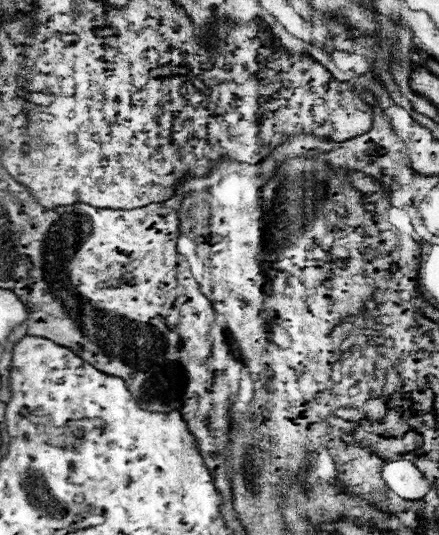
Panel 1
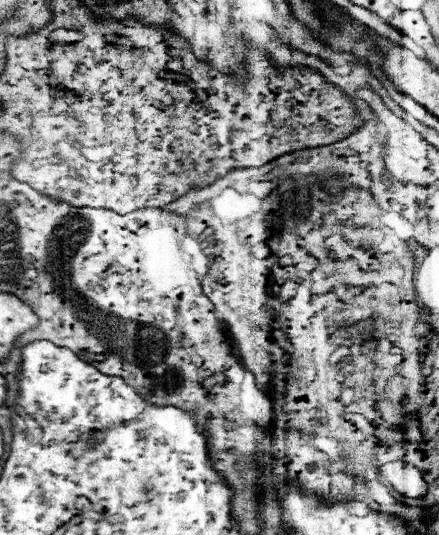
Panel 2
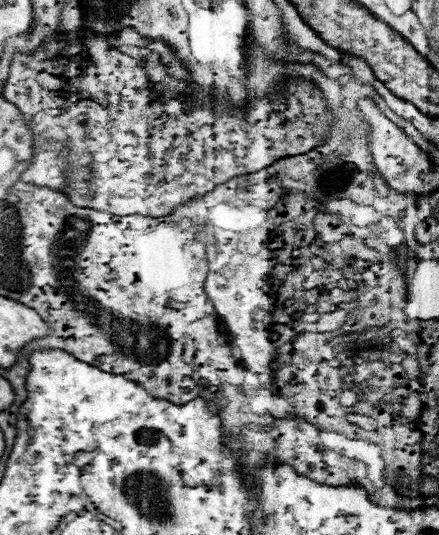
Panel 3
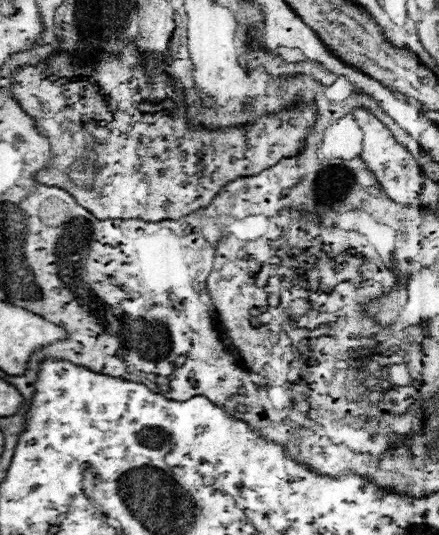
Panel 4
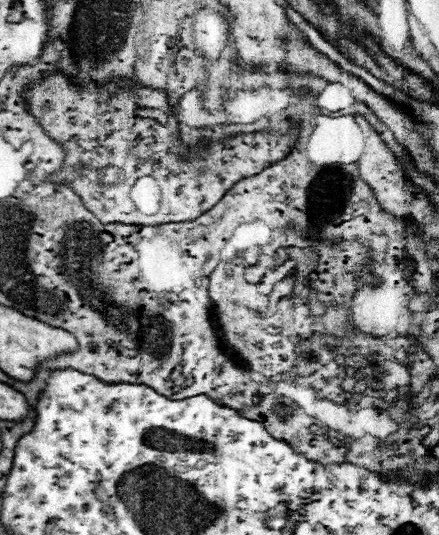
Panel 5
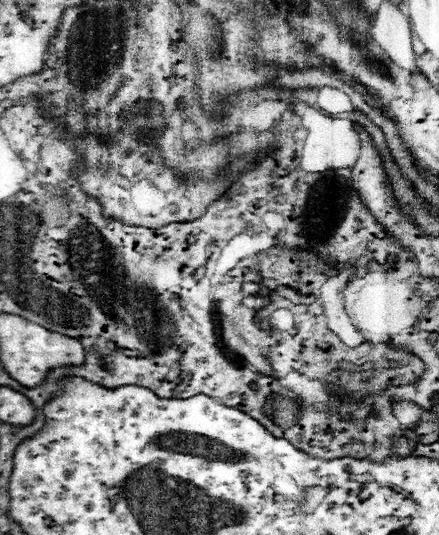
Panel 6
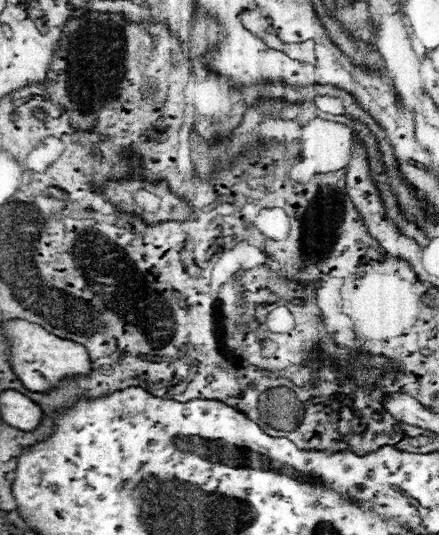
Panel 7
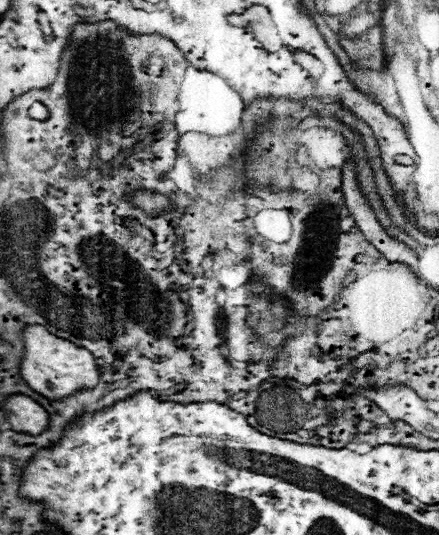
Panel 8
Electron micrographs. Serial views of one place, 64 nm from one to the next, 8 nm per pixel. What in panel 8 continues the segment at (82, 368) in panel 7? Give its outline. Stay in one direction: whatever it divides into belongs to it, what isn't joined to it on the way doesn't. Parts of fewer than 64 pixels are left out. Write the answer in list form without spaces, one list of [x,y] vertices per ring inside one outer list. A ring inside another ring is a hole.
[[[26,326],[22,330],[22,338],[24,338],[24,352],[20,362],[20,376],[34,392],[58,400],[62,396],[72,394],[74,390],[94,388],[98,384],[100,370],[92,354],[82,346],[76,346],[74,342],[50,334],[48,330],[44,330],[44,326]]]

